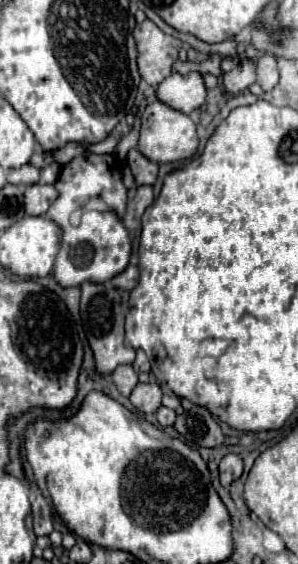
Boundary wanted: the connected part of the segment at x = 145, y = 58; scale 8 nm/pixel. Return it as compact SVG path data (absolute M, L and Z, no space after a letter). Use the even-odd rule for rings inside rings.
M145 20L135 26L133 38L139 50L139 72L149 86L157 86L171 74L171 64L177 60L181 42L173 36L161 32L151 20ZM173 42L173 48L171 48Z

